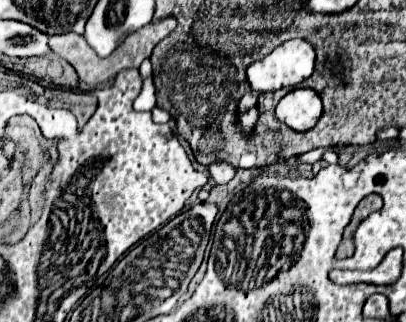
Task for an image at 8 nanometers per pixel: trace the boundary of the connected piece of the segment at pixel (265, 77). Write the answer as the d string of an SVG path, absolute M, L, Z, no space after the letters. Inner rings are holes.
M288 40L284 44L280 44L276 50L272 50L266 58L254 62L250 68L248 68L248 82L252 86L252 92L246 94L240 104L238 104L238 110L246 110L248 106L256 104L258 102L258 92L274 92L278 88L284 88L284 86L296 86L300 84L302 80L306 80L310 74L314 72L314 48L306 42L306 40Z

